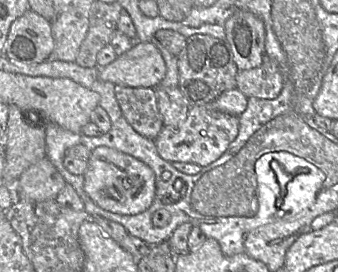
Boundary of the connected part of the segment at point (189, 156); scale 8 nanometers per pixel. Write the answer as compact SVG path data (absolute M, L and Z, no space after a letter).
M207 103L190 107L186 119L179 126L164 126L154 142L159 156L165 161L205 167L221 157L236 138L238 130L238 116L218 110L214 103Z

